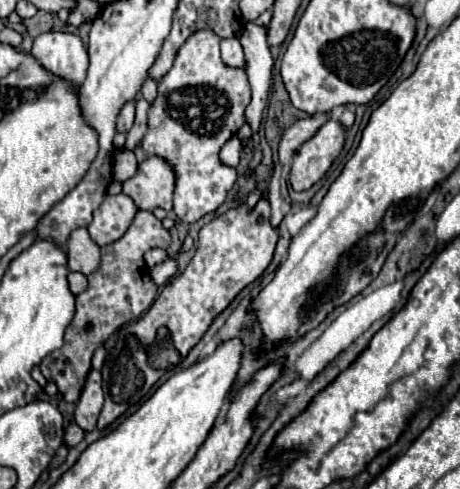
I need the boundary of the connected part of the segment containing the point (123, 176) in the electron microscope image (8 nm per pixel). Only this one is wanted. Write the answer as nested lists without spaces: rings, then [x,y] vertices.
[[[118,151],[114,155],[114,165],[112,165],[112,177],[114,181],[128,181],[136,175],[138,171],[138,161],[136,161],[136,155],[132,151]]]

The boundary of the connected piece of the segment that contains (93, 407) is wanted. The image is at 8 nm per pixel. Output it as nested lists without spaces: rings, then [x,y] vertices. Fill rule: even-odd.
[[[90,371],[86,385],[82,389],[80,399],[76,401],[76,411],[74,411],[74,419],[76,423],[84,429],[84,431],[94,431],[96,429],[96,421],[104,403],[102,397],[102,389],[100,389],[100,371]]]

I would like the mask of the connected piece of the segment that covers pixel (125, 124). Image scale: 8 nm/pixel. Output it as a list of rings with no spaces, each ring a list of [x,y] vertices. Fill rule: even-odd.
[[[126,103],[118,115],[118,133],[126,133],[134,125],[134,103]]]

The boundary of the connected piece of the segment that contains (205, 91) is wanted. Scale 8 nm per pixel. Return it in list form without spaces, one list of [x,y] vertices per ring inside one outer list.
[[[206,29],[196,31],[180,47],[172,69],[158,83],[158,97],[150,105],[148,133],[142,149],[162,157],[176,173],[174,213],[194,223],[214,213],[236,183],[236,169],[220,161],[220,147],[246,123],[244,109],[250,101],[250,85],[244,69],[226,67],[220,59],[220,37]]]

